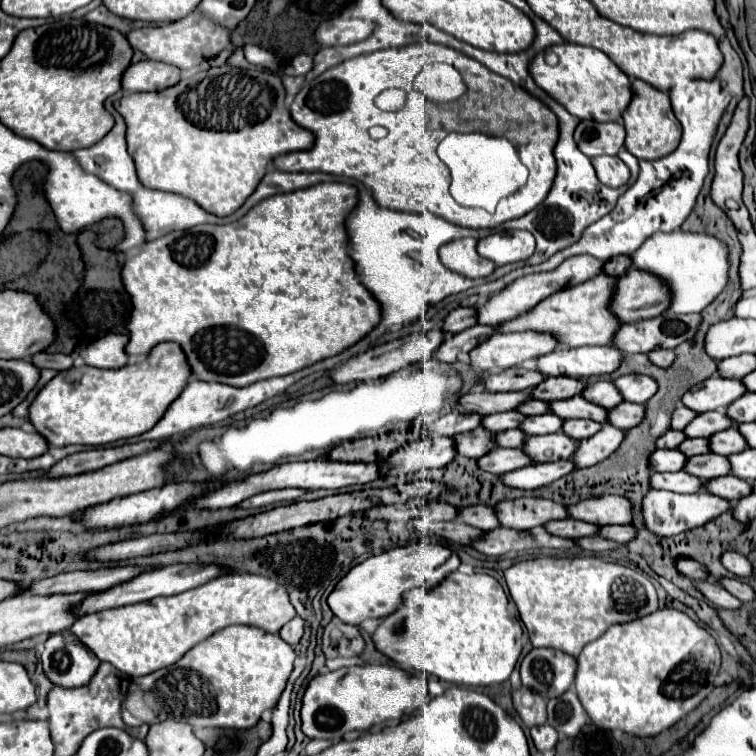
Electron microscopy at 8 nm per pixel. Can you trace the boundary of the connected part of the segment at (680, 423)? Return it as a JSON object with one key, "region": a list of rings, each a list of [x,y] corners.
{"region":[[[680,406],[680,408],[676,408],[676,412],[672,414],[672,428],[684,430],[696,416],[698,416],[698,412],[694,412],[694,410],[686,408],[686,406]]]}

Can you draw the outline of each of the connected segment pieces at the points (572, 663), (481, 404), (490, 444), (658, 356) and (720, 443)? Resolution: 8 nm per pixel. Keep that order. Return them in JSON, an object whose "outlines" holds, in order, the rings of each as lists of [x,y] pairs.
{"outlines":[[[[534,648],[520,664],[522,684],[544,698],[564,694],[576,678],[576,658],[552,648]]],[[[468,392],[456,404],[458,412],[480,412],[482,416],[516,410],[520,404],[530,400],[530,392]]],[[[482,426],[472,432],[454,436],[454,440],[456,440],[456,448],[460,448],[460,454],[468,456],[468,458],[482,458],[484,454],[488,454],[490,450],[496,448],[494,432],[490,432]]],[[[656,350],[656,352],[650,352],[648,358],[650,358],[650,362],[654,362],[660,368],[670,368],[672,362],[676,360],[676,354],[674,354],[674,350]]],[[[728,428],[724,432],[718,432],[716,436],[710,436],[710,440],[712,440],[712,452],[722,456],[730,456],[748,448],[748,442],[738,428]]]]}

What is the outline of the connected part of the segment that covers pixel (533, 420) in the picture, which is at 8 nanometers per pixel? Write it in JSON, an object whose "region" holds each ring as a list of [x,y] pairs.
{"region":[[[542,414],[542,416],[528,416],[528,420],[524,420],[524,426],[520,426],[524,432],[532,434],[552,434],[552,432],[560,432],[562,430],[564,420],[556,414]]]}

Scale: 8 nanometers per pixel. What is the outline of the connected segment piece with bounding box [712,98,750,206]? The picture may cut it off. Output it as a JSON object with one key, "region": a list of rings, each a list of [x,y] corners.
{"region":[[[742,98],[724,138],[720,140],[720,144],[716,148],[716,158],[714,158],[716,176],[712,182],[712,200],[718,206],[724,206],[728,198],[740,200],[740,196],[742,196],[742,176],[744,174],[738,164],[738,152],[746,138],[748,126],[750,126],[748,112],[750,112],[750,100]]]}

